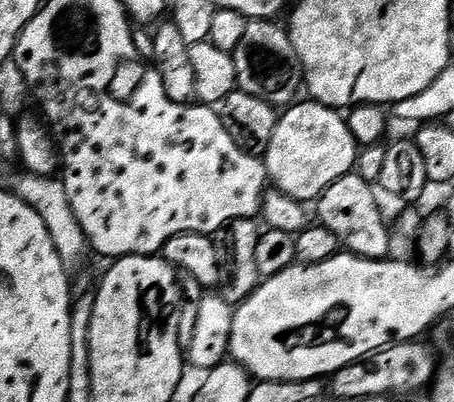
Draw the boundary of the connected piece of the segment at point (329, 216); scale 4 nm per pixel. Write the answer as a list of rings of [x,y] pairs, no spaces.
[[[351,174],[332,182],[328,190],[316,201],[318,207],[317,223],[336,234],[339,245],[351,256],[363,256],[365,260],[384,260],[392,252],[392,232],[386,228],[386,220],[382,217],[382,208],[378,205],[375,185],[364,182],[356,174]]]

